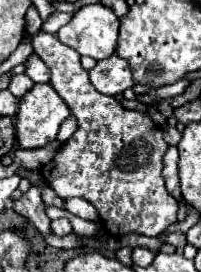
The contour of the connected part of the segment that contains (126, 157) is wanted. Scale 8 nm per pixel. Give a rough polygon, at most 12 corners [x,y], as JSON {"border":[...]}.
{"border":[[34,33],[78,119],[40,169],[104,229],[154,237],[176,221],[168,143],[146,115],[92,89],[80,55]]}

